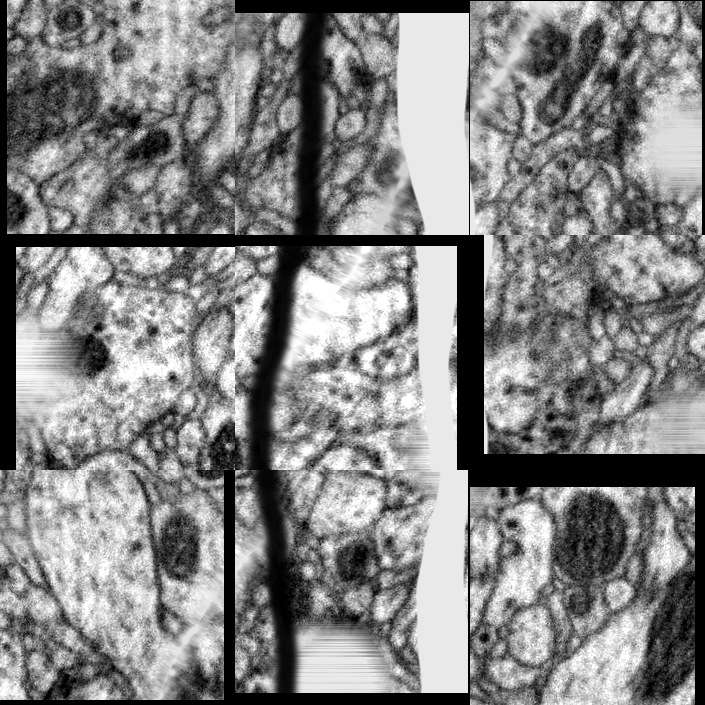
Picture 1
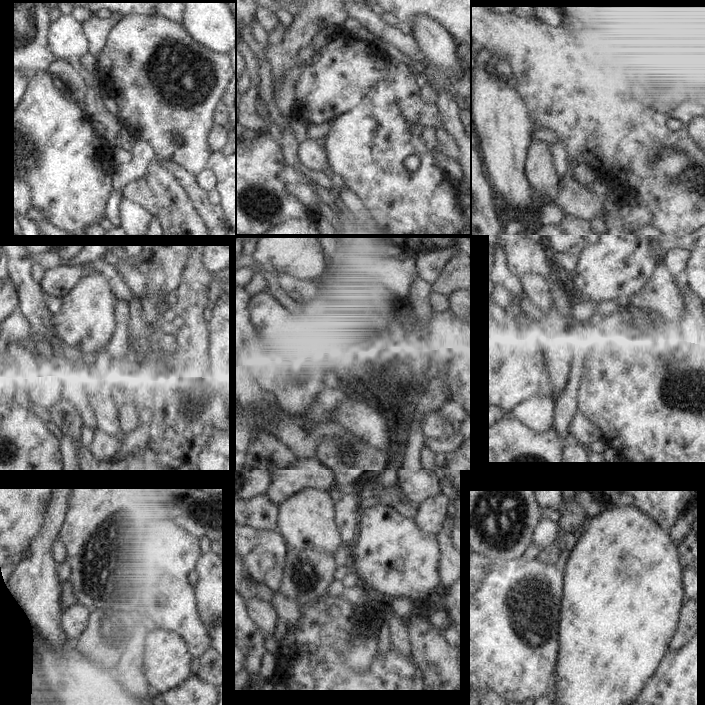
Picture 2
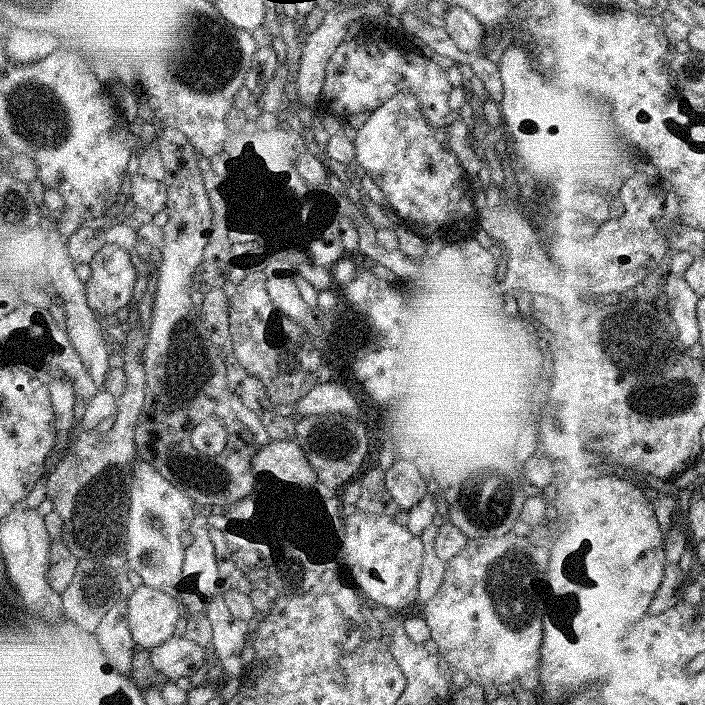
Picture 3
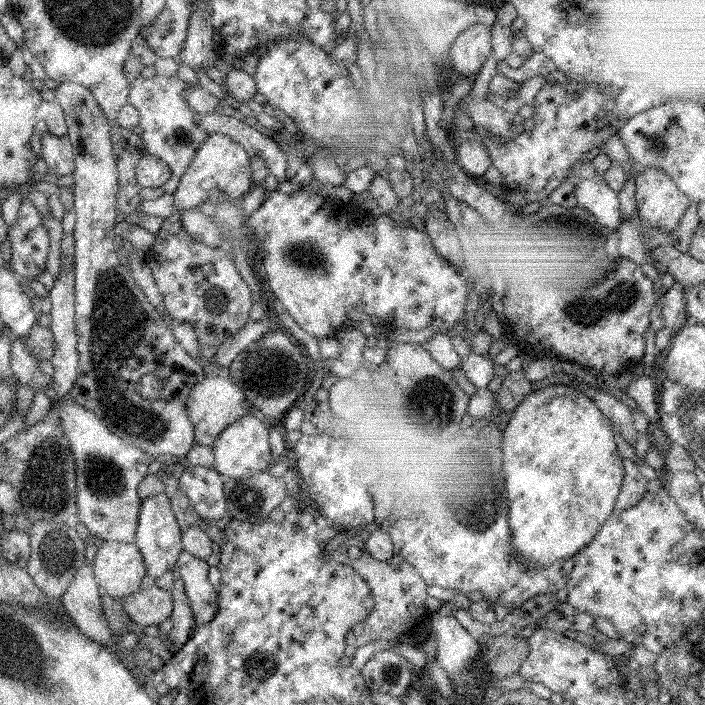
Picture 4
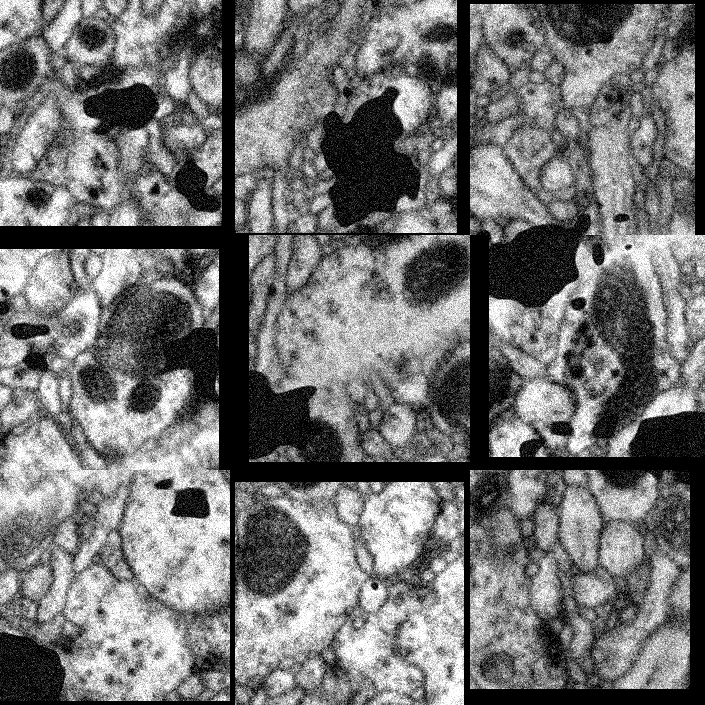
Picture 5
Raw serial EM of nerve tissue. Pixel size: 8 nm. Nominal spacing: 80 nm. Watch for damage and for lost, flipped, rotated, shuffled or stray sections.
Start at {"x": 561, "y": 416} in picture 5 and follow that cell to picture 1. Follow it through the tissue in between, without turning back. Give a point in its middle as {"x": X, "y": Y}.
{"x": 344, "y": 469}

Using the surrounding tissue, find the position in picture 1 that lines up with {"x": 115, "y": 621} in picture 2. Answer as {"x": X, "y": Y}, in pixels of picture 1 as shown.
{"x": 581, "y": 596}

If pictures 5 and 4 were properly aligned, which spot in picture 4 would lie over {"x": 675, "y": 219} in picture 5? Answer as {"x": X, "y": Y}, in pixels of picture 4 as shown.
{"x": 39, "y": 232}

